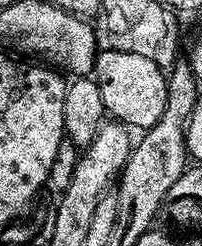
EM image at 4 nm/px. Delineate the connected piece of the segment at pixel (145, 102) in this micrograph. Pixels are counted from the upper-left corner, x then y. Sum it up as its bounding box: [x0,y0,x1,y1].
[92,49,168,131]

